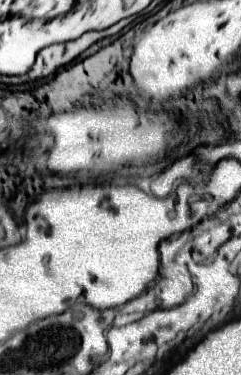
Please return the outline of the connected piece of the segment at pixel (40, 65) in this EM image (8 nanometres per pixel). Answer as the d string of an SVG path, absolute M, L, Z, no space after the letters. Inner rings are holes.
M135 16L125 18L125 20L117 22L115 26L107 28L107 30L101 30L101 32L87 32L87 34L83 34L83 36L77 38L77 40L63 42L63 44L53 44L53 46L43 48L43 50L37 54L37 62L35 62L33 68L27 72L27 76L29 76L31 80L37 80L37 78L47 78L47 76L51 76L51 74L55 74L59 68L63 68L63 66L67 66L69 62L73 62L73 60L75 60L81 52L85 52L91 44L95 44L95 42L101 40L101 38L119 34L119 32L121 32L125 26L129 26L133 20L135 20Z

